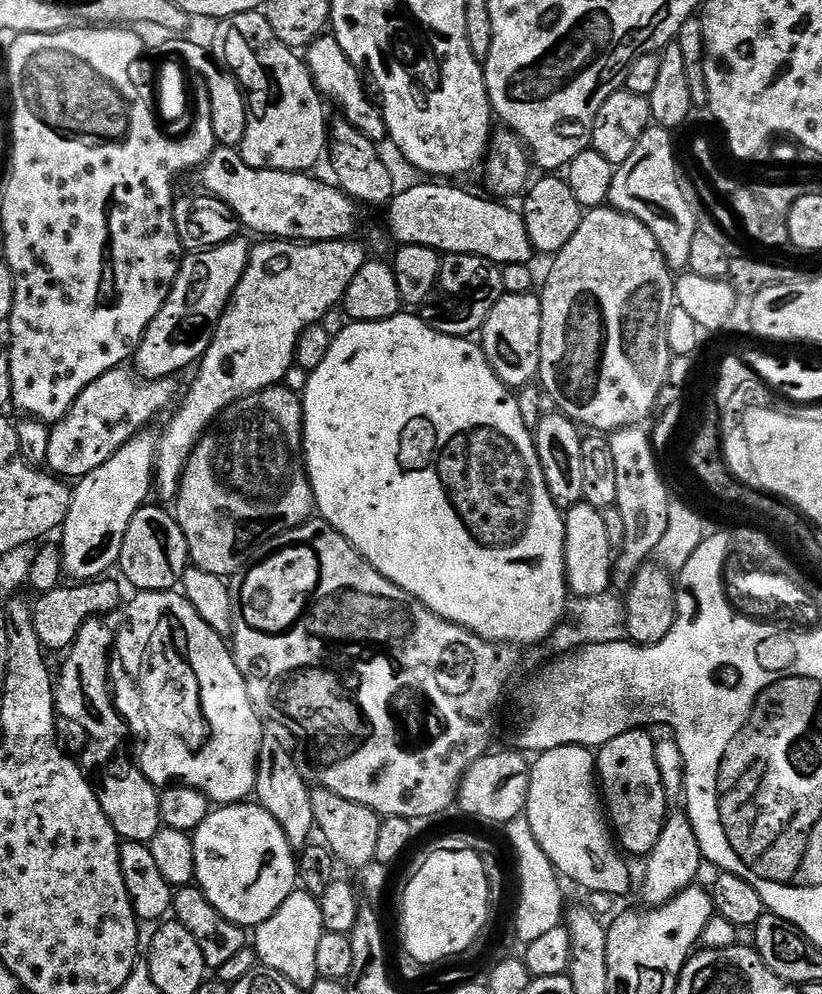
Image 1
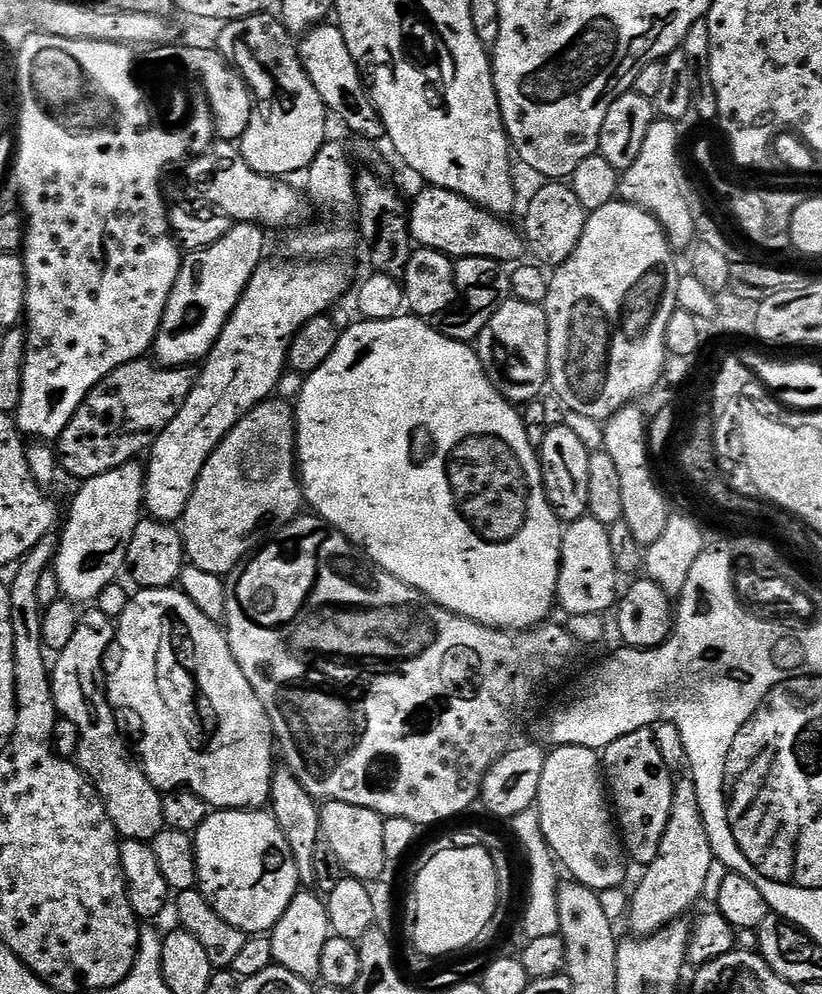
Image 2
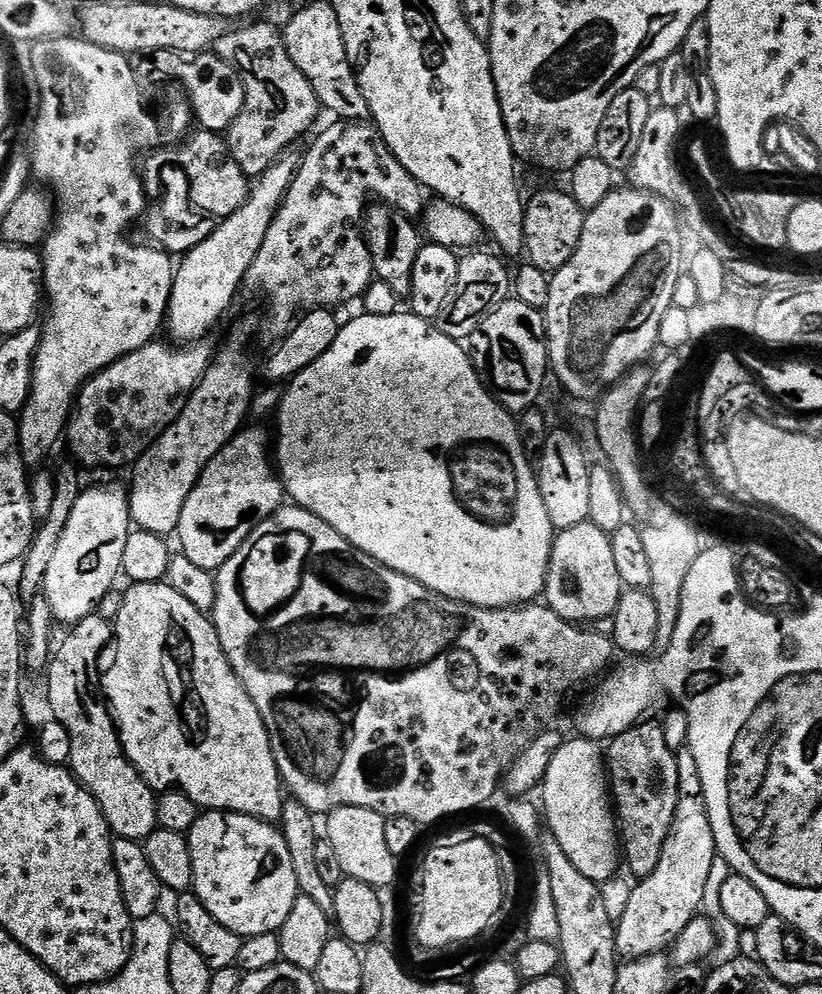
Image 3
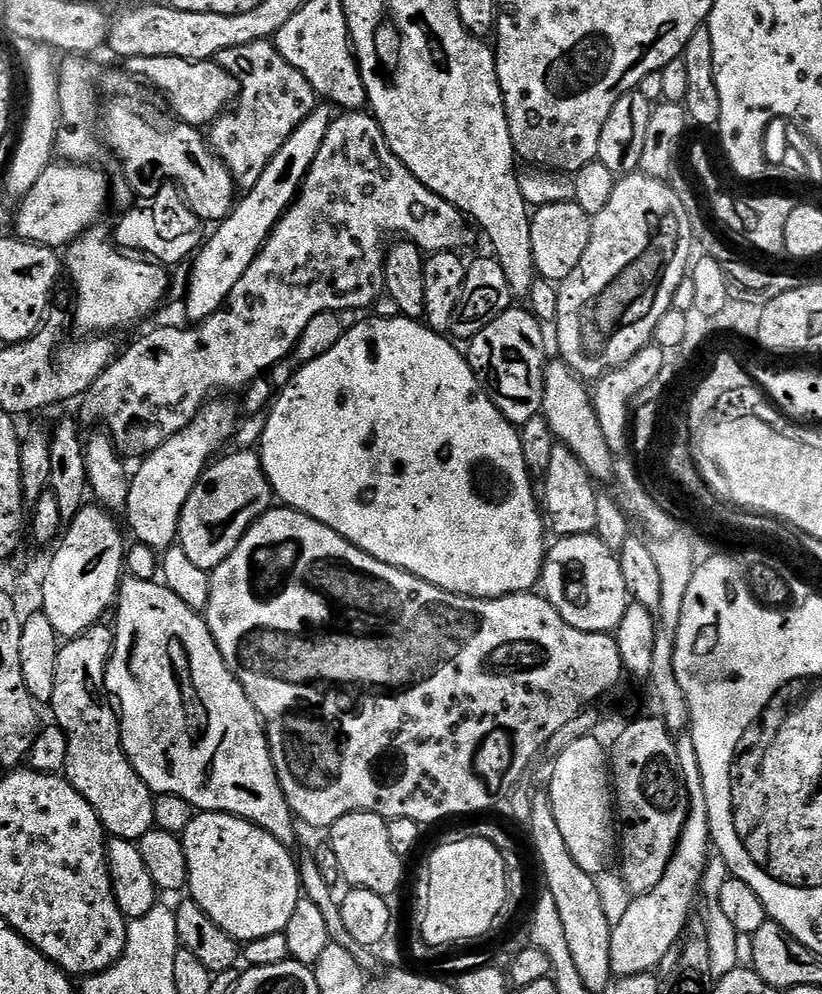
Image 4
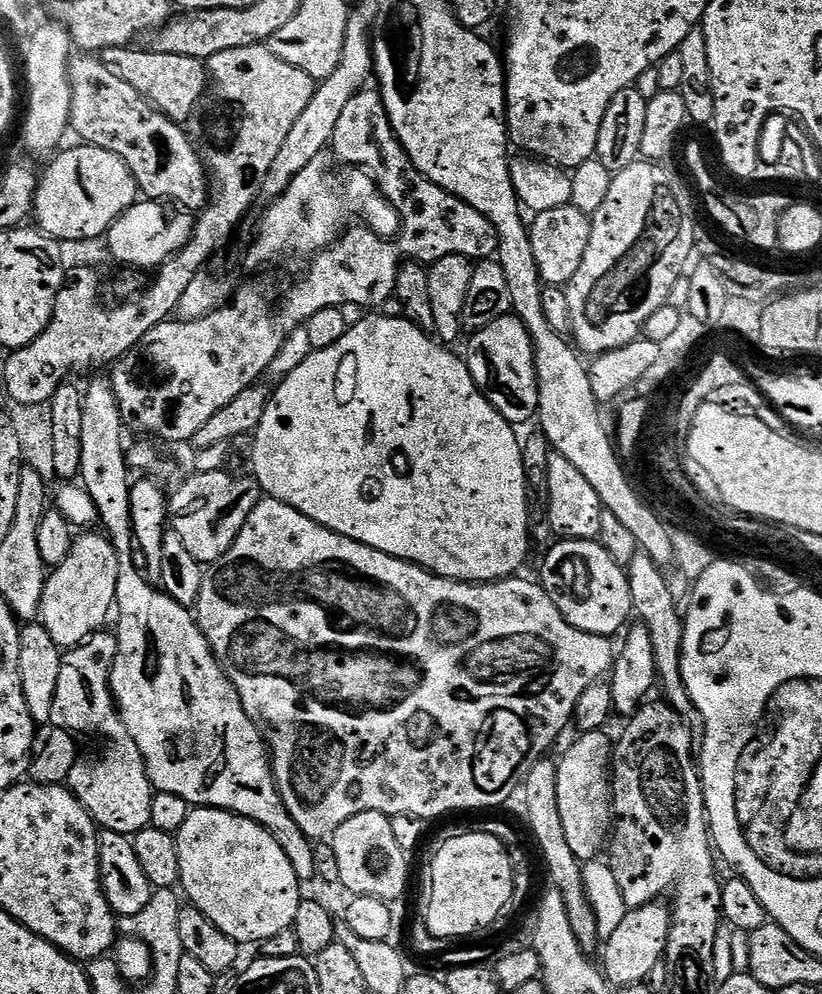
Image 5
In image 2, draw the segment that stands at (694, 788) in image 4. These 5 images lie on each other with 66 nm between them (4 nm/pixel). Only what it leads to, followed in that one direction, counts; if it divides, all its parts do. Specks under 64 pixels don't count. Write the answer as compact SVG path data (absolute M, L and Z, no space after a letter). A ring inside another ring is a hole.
M678 798L672 804L670 822L666 828L666 834L662 836L658 858L654 858L652 864L643 869L644 877L632 896L632 905L628 908L628 924L633 928L637 937L653 936L655 932L662 931L670 924L677 923L684 915L695 906L712 876L712 864L714 865L714 853L712 842L708 837L708 830L704 825L704 816L700 812L700 803L694 798Z

